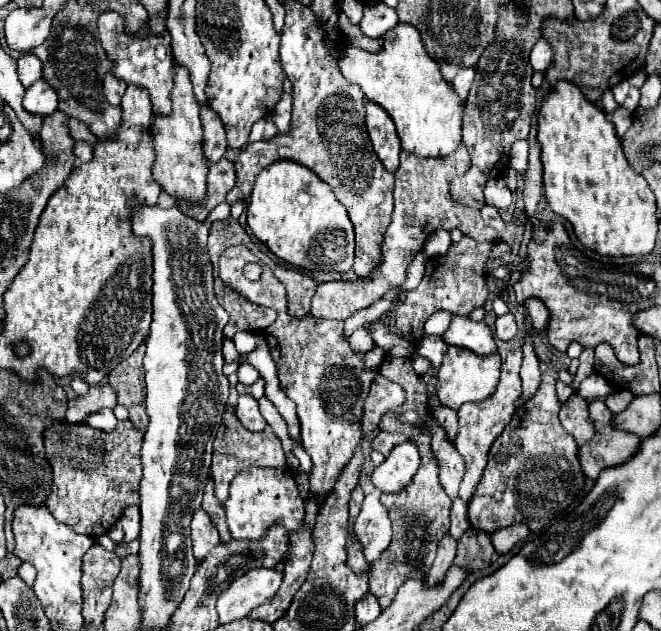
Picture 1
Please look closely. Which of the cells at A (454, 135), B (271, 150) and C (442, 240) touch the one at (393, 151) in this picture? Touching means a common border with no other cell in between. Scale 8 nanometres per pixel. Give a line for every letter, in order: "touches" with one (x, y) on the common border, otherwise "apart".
A: touches (389, 117)
B: touches (372, 143)
C: apart

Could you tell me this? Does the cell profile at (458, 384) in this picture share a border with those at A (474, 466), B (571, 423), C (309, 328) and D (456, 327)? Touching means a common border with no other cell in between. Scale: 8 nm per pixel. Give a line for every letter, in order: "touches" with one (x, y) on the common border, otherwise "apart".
A: touches (489, 396)
B: apart
C: apart
D: touches (472, 350)

